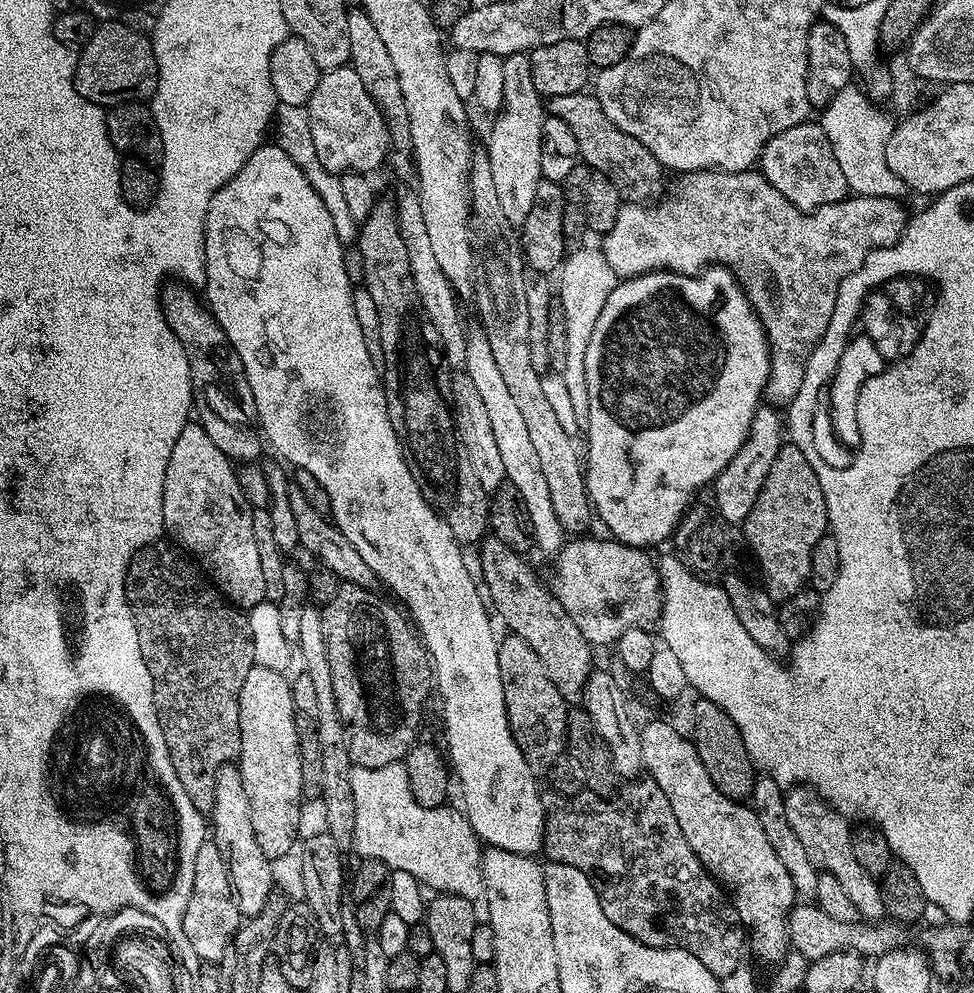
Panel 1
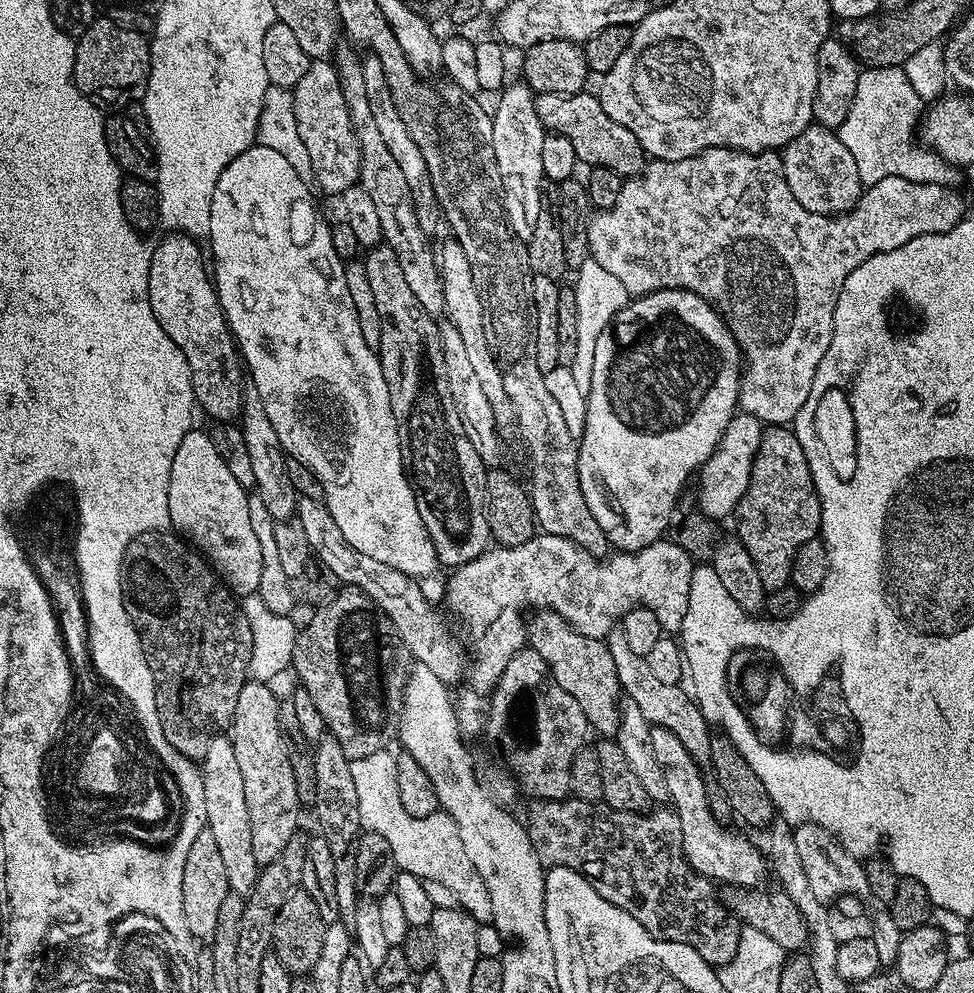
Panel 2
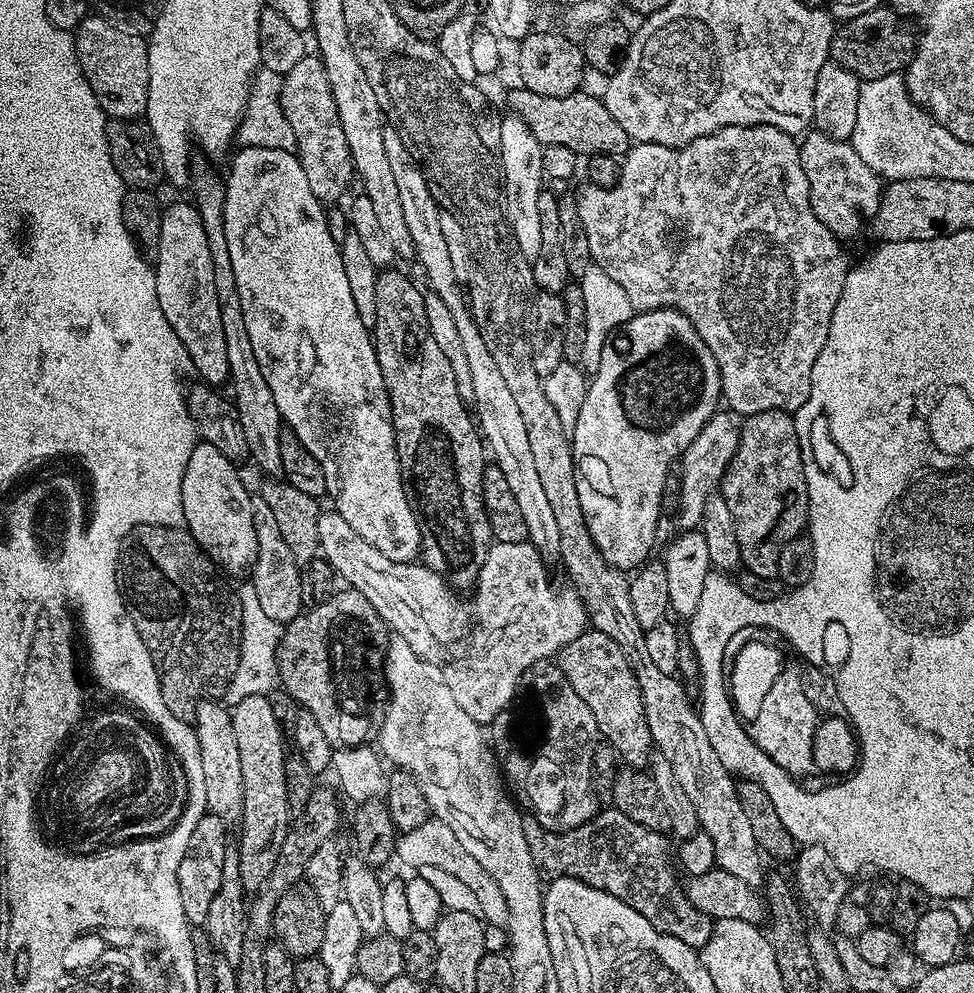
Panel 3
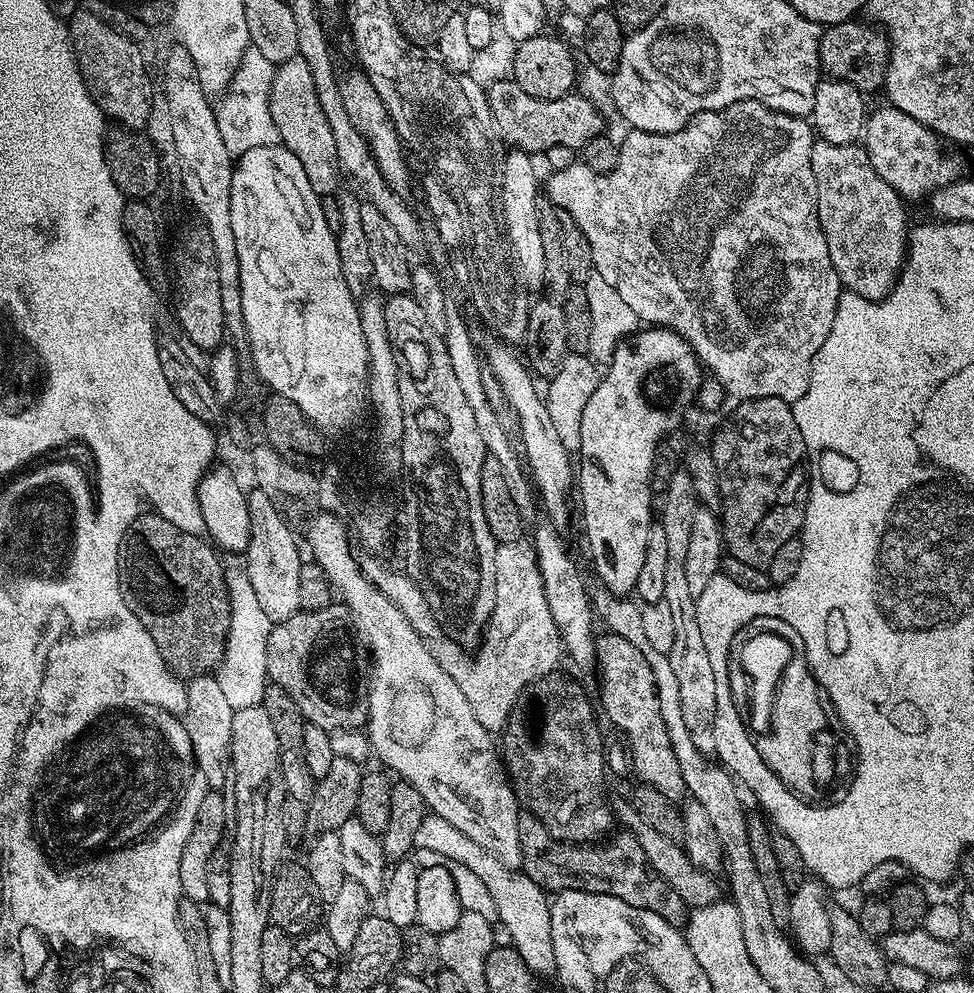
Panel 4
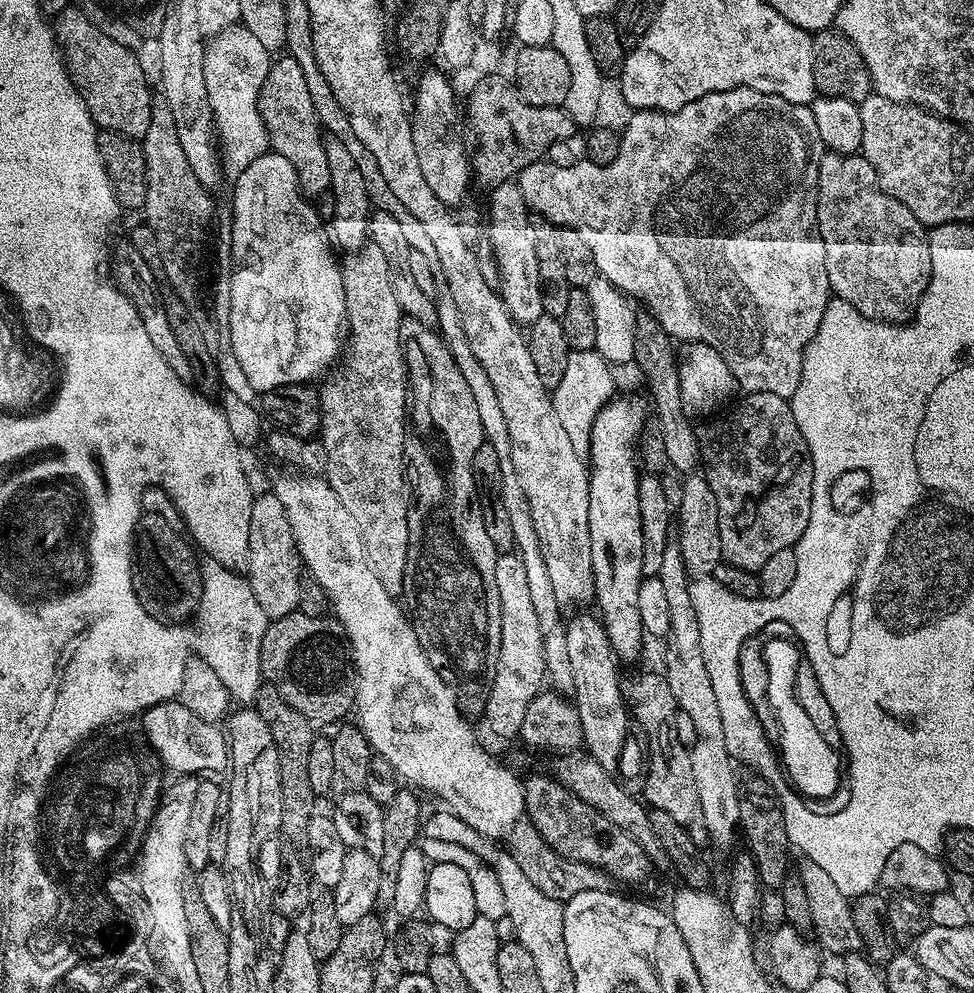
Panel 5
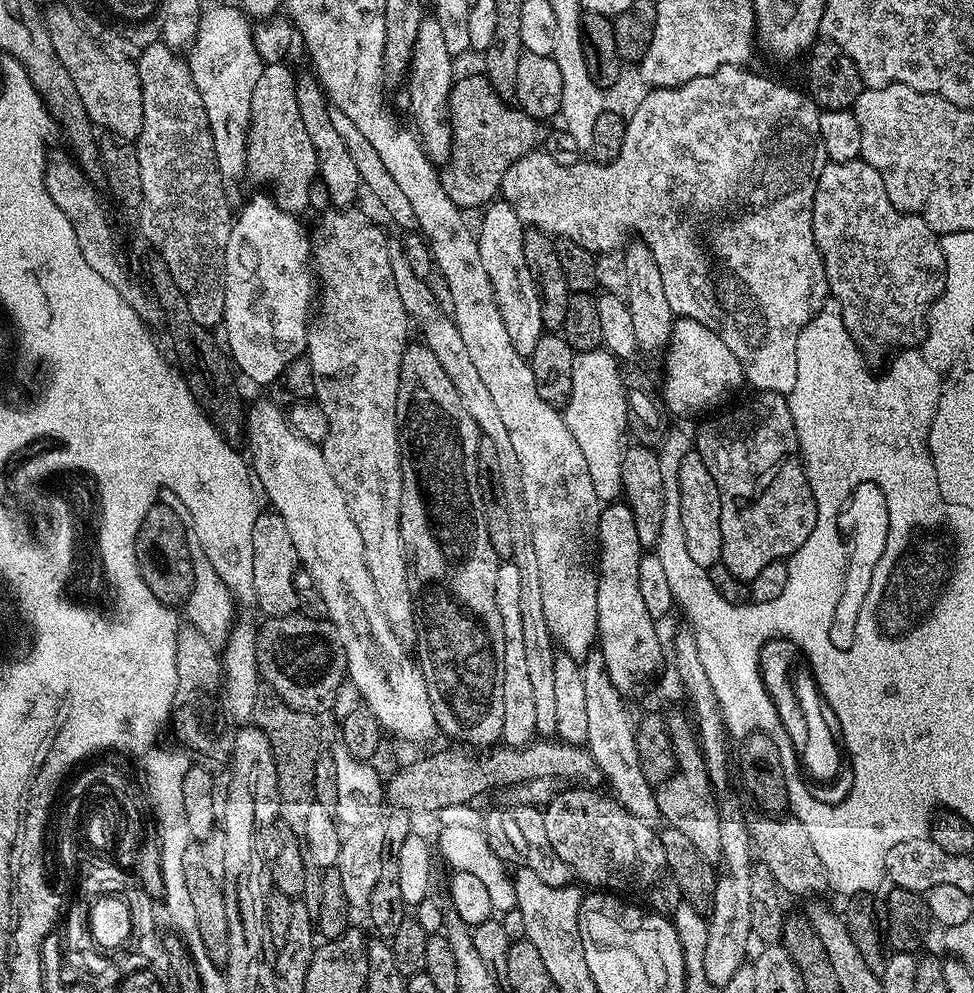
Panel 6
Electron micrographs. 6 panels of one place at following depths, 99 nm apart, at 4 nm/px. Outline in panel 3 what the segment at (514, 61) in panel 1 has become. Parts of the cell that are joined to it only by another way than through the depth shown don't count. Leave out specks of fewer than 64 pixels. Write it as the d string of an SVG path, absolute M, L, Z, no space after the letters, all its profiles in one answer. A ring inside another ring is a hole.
M511 114L500 121L502 142L500 143L500 175L502 177L502 199L504 214L518 242L518 250L526 257L538 254L542 246L542 217L538 214L538 194L545 187L546 177L542 166L544 145L530 134L526 122Z

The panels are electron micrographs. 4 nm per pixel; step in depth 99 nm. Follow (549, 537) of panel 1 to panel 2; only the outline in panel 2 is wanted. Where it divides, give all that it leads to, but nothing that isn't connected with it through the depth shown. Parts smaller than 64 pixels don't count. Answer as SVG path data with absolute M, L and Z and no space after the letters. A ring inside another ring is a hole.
M447 238L438 244L438 263L440 277L442 278L442 294L446 294L446 306L444 313L447 323L458 330L472 369L480 381L483 392L494 409L497 425L515 425L516 414L514 406L510 402L510 394L506 394L506 386L502 382L502 374L496 365L494 354L490 350L490 342L486 342L486 326L482 318L482 302L478 298L478 286L474 286L474 274L470 270L470 262L466 258L466 250L462 250L460 243L454 238Z

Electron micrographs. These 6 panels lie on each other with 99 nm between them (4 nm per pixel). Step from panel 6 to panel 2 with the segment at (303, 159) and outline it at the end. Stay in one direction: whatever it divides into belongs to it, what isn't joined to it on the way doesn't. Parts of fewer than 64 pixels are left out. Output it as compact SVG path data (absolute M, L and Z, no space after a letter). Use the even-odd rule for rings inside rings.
M328 58L311 61L306 74L302 74L301 81L291 91L298 133L310 154L315 187L329 192L332 198L339 197L360 179L360 147L350 122L335 63Z

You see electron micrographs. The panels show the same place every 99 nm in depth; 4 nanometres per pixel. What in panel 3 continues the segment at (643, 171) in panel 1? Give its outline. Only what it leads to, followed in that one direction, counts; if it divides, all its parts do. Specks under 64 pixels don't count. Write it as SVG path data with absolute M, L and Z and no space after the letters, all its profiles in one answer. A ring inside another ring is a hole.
M516 86L508 96L507 111L522 118L530 134L534 134L540 144L566 146L580 158L598 154L620 158L630 147L626 130L622 130L622 126L618 126L618 121L614 119L614 114L606 110L603 99L599 95L591 96L587 90L575 92L566 98L550 98L546 94L534 94L529 88Z

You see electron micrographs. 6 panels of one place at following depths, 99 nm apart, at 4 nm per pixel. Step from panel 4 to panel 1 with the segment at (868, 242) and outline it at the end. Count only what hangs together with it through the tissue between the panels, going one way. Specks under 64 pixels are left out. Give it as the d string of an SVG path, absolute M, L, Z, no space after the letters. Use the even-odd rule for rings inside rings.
M805 122L798 126L790 126L790 130L782 130L760 152L758 170L795 208L804 212L814 212L816 209L845 199L849 188L838 166L838 160L831 149L830 139L823 132L820 122Z

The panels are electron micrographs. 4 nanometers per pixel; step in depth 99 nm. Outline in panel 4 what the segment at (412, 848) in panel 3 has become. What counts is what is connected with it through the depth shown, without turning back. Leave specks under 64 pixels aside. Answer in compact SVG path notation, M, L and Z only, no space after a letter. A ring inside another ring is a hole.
M425 815L422 826L418 826L418 834L414 834L414 842L419 851L433 852L444 860L462 862L462 866L474 870L474 874L482 878L486 890L490 890L490 898L494 898L496 920L504 924L506 930L510 930L512 947L522 954L528 969L537 977L551 977L555 973L554 938L550 930L552 909L544 889L538 887L523 871L507 868L501 860L494 858L494 854L490 854L490 850L482 850L474 838L466 838L458 826L450 826L450 822L441 816Z

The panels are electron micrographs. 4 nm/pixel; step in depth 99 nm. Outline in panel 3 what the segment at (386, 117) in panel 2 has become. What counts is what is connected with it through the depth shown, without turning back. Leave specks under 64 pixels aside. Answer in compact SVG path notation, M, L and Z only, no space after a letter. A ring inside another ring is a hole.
M391 126L385 127L382 142L386 146L386 158L390 161L398 186L398 195L402 202L404 217L406 217L406 226L410 230L410 239L414 242L415 263L420 263L420 268L428 279L427 287L434 294L438 294L442 302L446 302L446 310L450 310L454 318L454 326L458 326L462 350L465 351L470 365L470 378L474 381L474 398L471 401L476 407L474 419L487 451L490 453L491 463L496 464L498 470L502 470L502 474L506 474L506 482L510 485L514 499L518 501L518 507L522 510L522 519L526 521L527 543L536 547L538 554L545 562L559 561L558 526L550 502L547 501L546 493L543 491L542 482L538 479L538 470L534 467L530 438L526 435L526 426L522 422L522 414L518 411L515 399L510 394L506 381L502 379L502 373L498 371L498 365L495 364L494 357L490 355L490 350L486 350L486 342L482 338L480 327L472 318L469 303L462 291L461 281L457 280L454 274L454 266L451 265L446 241L438 223L442 209L430 194L430 186L426 182L424 172L410 154L410 150L406 150L406 142L402 142L398 130Z

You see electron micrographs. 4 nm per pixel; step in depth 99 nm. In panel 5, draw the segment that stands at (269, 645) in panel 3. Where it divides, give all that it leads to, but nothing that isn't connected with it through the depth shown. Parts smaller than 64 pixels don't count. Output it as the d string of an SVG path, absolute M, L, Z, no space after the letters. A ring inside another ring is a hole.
M204 556L200 560L200 602L191 621L188 636L199 659L204 660L222 678L229 697L248 706L256 699L262 677L260 674L260 651L262 638L269 626L268 615L258 606L254 590L250 590L243 575L231 572L214 558Z

